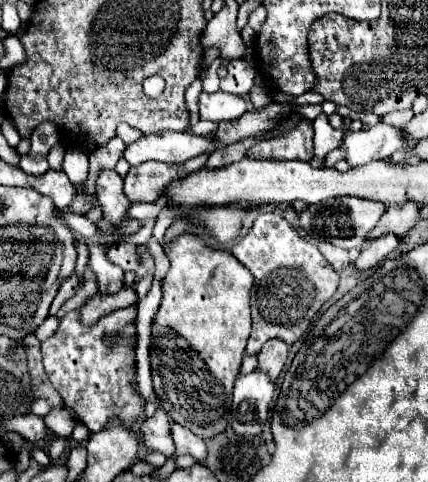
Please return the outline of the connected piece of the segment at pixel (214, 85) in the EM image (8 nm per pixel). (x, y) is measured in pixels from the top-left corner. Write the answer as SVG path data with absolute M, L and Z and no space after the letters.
M214 64L206 70L206 76L204 76L204 80L202 80L204 92L216 92L216 90L220 90L220 78L218 78L216 70L218 70L218 68L216 68Z

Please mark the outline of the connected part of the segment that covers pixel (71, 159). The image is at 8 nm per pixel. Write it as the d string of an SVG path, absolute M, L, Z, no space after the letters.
M70 148L66 152L66 176L72 184L82 184L88 178L88 154Z

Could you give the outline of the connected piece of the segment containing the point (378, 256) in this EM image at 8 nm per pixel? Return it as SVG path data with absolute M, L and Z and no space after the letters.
M384 234L384 236L372 240L356 258L356 268L360 272L366 272L366 270L380 266L396 246L398 246L398 238L394 234Z

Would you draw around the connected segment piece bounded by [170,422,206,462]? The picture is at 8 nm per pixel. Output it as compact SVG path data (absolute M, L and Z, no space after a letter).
M172 422L170 424L170 430L172 430L172 438L174 438L174 444L176 444L176 456L184 456L184 454L190 454L194 456L198 462L204 462L204 456L206 456L206 444L202 438L198 438L196 434L192 434L188 428Z

